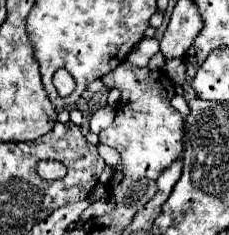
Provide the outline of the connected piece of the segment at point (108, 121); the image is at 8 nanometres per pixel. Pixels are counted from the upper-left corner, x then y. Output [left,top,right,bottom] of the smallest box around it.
[90,104,116,134]

